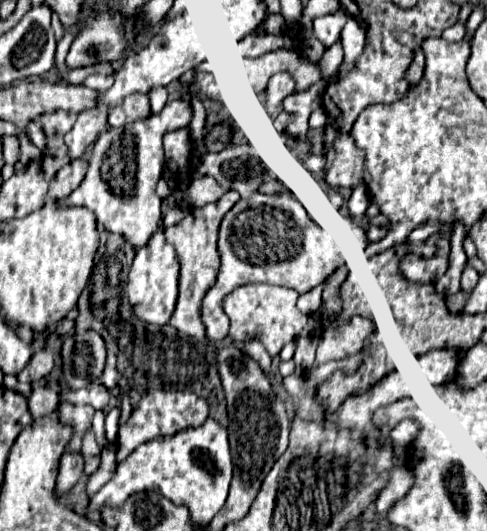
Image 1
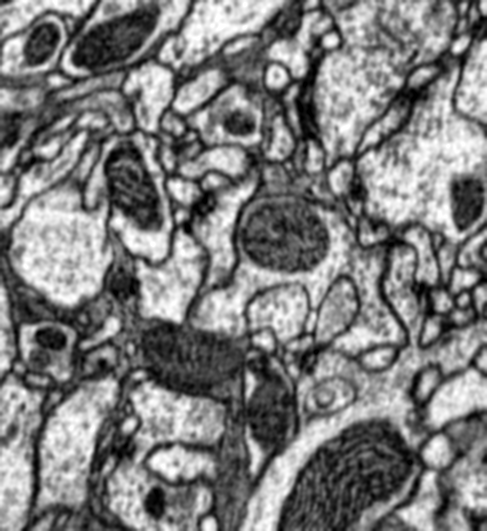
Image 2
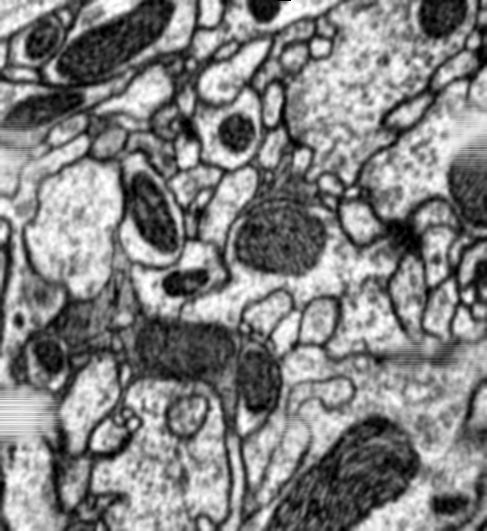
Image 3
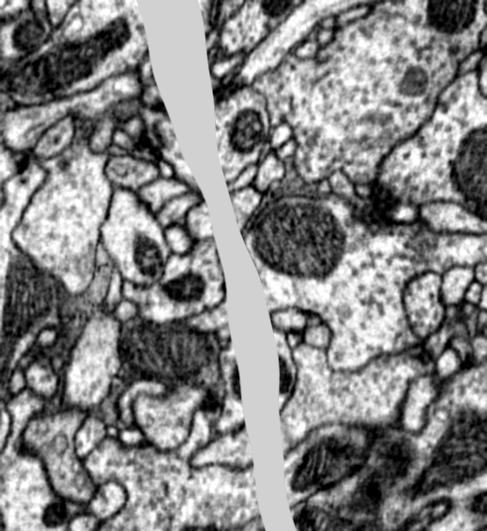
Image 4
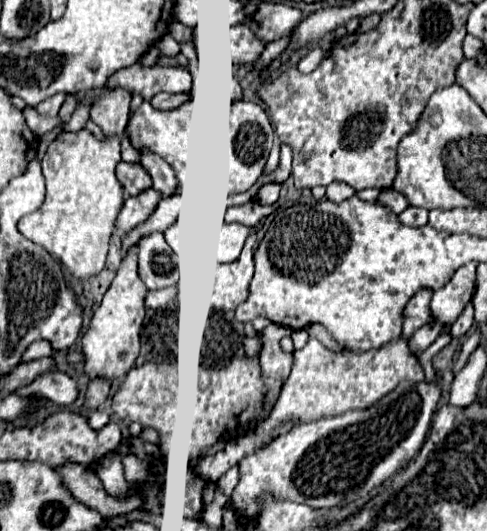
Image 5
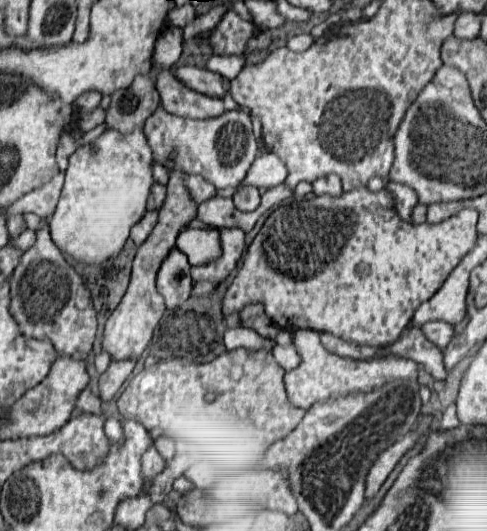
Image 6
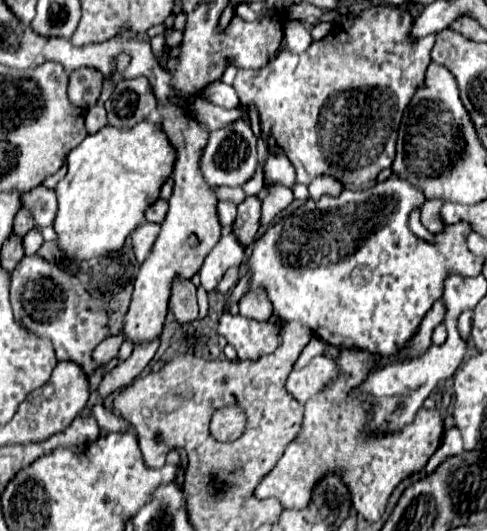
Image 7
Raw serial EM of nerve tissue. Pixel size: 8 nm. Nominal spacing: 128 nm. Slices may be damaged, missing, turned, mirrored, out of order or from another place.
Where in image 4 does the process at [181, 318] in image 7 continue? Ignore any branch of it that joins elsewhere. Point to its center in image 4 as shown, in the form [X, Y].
[133, 239]

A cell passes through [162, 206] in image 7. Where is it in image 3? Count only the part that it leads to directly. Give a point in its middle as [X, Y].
[162, 156]

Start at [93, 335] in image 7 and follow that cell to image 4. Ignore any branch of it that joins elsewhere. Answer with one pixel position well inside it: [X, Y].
[23, 301]

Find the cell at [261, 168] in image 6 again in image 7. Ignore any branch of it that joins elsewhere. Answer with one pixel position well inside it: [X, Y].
[279, 170]

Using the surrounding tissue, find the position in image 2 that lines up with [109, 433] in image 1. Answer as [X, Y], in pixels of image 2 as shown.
[125, 427]

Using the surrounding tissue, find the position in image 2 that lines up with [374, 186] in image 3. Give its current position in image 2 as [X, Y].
[376, 189]

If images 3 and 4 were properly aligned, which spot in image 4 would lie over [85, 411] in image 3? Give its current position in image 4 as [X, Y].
[72, 412]

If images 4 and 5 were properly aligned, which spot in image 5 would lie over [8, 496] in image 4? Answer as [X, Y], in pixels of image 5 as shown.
[3, 492]

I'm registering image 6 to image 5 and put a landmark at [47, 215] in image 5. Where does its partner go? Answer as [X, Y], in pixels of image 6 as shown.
[65, 217]

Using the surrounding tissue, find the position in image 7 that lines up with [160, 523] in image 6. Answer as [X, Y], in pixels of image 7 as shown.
[157, 528]

